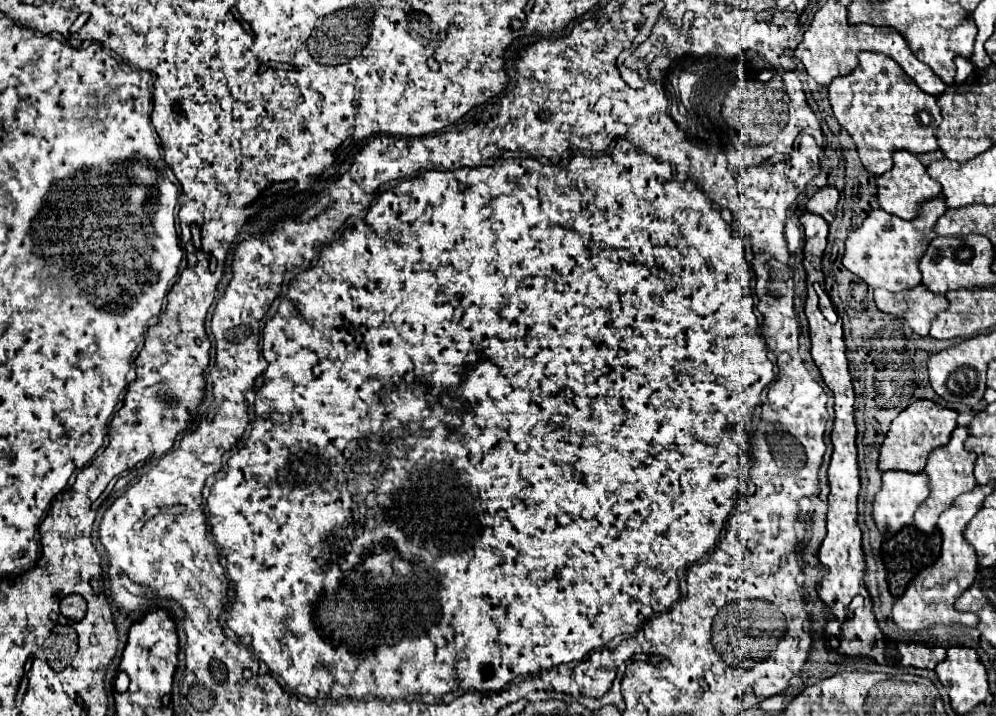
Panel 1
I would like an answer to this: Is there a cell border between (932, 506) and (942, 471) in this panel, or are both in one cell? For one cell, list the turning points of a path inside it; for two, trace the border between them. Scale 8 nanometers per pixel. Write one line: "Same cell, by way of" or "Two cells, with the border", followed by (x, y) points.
Same cell, by way of (950, 491)

